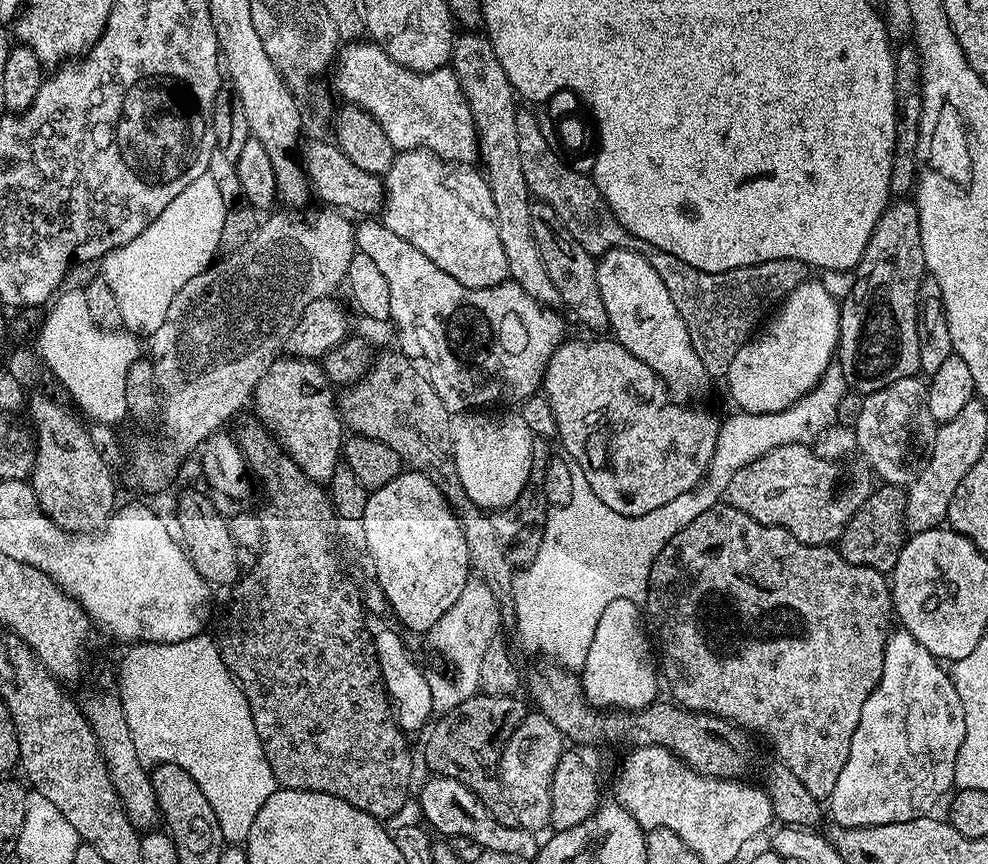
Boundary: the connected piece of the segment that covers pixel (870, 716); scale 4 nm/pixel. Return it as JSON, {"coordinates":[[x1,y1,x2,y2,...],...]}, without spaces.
{"coordinates":[[893,631,884,647,882,676,862,706,858,730,854,730,854,738,850,738,846,766,842,766,842,774,838,774,838,782,826,804,827,811,832,811,831,819,844,828,865,828,868,824,910,822,925,815,943,792,953,791,954,766,965,734,962,702,945,665,932,656,914,634]]}

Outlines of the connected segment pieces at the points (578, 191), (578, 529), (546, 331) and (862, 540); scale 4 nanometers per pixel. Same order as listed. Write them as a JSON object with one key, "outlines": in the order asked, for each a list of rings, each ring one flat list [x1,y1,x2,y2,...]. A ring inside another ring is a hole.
{"outlines":[[[517,111,516,129,522,178,526,178,529,193,539,203,550,206,550,210,562,218,562,226,578,238,578,246,594,258,601,257,612,248,628,248,648,260,666,284,709,377,727,377,734,354,738,354,738,350,742,350,744,343,752,339,761,327,764,311,775,309,798,285,809,279,808,265,798,262,798,258,774,258,754,266,707,272,690,266,690,262,682,262,682,258,674,258,674,254,666,254,666,250,658,250,658,246,642,242,642,238,630,234,617,222,616,215,608,208,591,175,576,172,567,159,560,160,560,152,546,142,533,113]],[[834,362,824,371,820,381,786,410,770,414,737,411,736,417,729,424,728,421,721,423,718,442,714,446,714,458,708,467,707,477,700,481,700,485,693,492,674,498,674,502,666,502,666,506,658,506,658,510,650,510,650,514,623,516,610,510,610,506,606,506,606,502,602,502,602,498,598,498,594,490,590,490,590,482,586,482,582,466,578,466,575,462,569,463,570,478,574,485,570,502,553,507,549,511,548,518,539,533,540,545,537,546,532,561,521,572,519,569,512,578,512,601,516,615,514,628,515,631,520,631,521,642,528,648,541,648,548,655,545,657,549,661,560,664,563,668,573,670,583,668,586,662,586,650,590,650,590,638,594,638,594,626,598,626,602,610,606,610,606,606,610,606,610,602,618,598,626,598,630,602,643,605,648,596,648,575,654,558,658,558,666,542,670,542,674,534,690,526,690,522,694,522,698,514,706,514,706,510,721,503,730,486,732,473,762,458,762,454,770,454,770,450,778,450,778,446,811,445,825,430,836,423,838,402,842,402,842,398,849,390,839,363]],[[379,219,361,220,364,221,357,223,354,228,356,247,382,270,386,278,390,288,390,320,392,324,396,323,399,351,409,360,422,365,428,381,434,386,438,398,442,398,442,406,446,406,449,414,463,414,492,406,488,404,515,405,541,391,544,368,566,336,564,320,556,310,542,307,511,278,493,288,462,286,458,278,450,278,446,270,438,270,438,266,434,266,434,262,430,262,422,250,414,250,406,238,398,238,398,234,386,230]],[[881,483,873,487,866,502,862,502,854,518,850,518,850,522,844,527,838,541,840,556,854,566,866,566,885,574,891,573,906,539,904,511,907,501,907,491,901,485]]]}

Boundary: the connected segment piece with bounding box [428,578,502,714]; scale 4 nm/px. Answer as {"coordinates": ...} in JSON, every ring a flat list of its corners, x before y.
{"coordinates":[[479,578,468,579,466,586,462,586,462,594,458,594,458,602,454,602,454,606,450,606,450,610,446,610,446,614,442,614,442,618,438,618,438,622,433,626,430,633,433,646,452,663,452,672,456,675,453,680,448,676,434,676,434,674,428,676,433,713,452,712,454,706,466,702,466,698,475,696,480,692,478,669,482,666,482,654,486,654,486,650,497,639,496,631,501,631,501,628,498,602,494,598,494,594,490,594,490,586,486,586,486,582]]}

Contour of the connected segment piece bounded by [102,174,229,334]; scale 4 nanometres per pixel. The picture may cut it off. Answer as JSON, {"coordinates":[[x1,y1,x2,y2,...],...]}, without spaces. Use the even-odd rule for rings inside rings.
{"coordinates":[[207,174,194,178,194,182,190,182,190,186,186,186,186,190,182,190,182,194,178,194,178,198,174,198,174,202,170,202,170,206,166,206,166,210,162,210,162,214,158,214,158,218,154,218,154,222,150,222,150,226,146,226,146,230,142,230,142,234,138,234,138,238,134,238,134,242,126,242,126,246,116,248,107,256,103,257,104,272,102,279,110,286,110,290,114,290,114,298,118,298,118,306,122,309,122,322,124,328,133,334,151,334,158,330,158,326,162,326,162,322,166,319,166,310,170,310,170,302,174,302,174,297,178,295,178,290,182,290,182,286,186,286,186,282,190,282,190,278,198,278,198,274,202,274,208,269,209,264,217,259,218,253,221,251,220,239,222,238,222,222,226,222,226,214,229,205,222,198,222,194,218,191,218,185,214,183,214,178,210,178]]}

